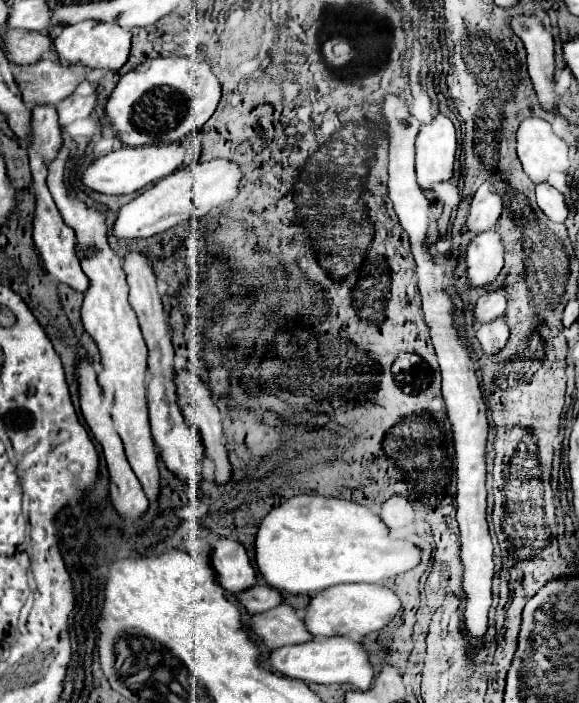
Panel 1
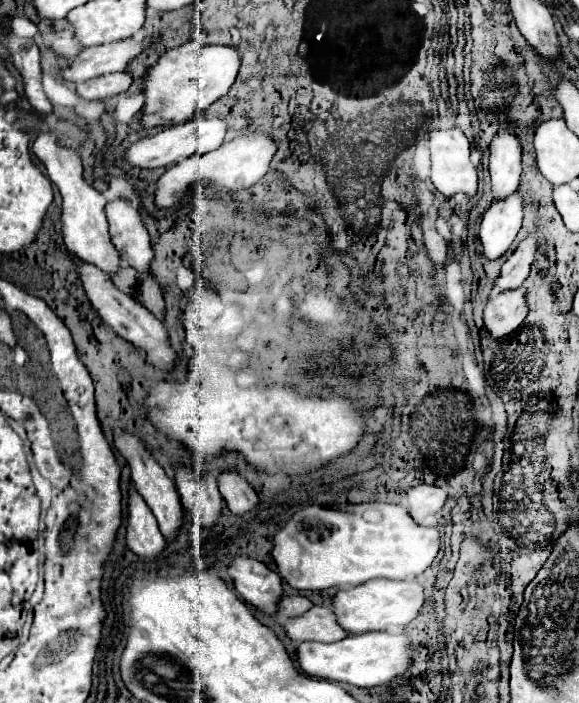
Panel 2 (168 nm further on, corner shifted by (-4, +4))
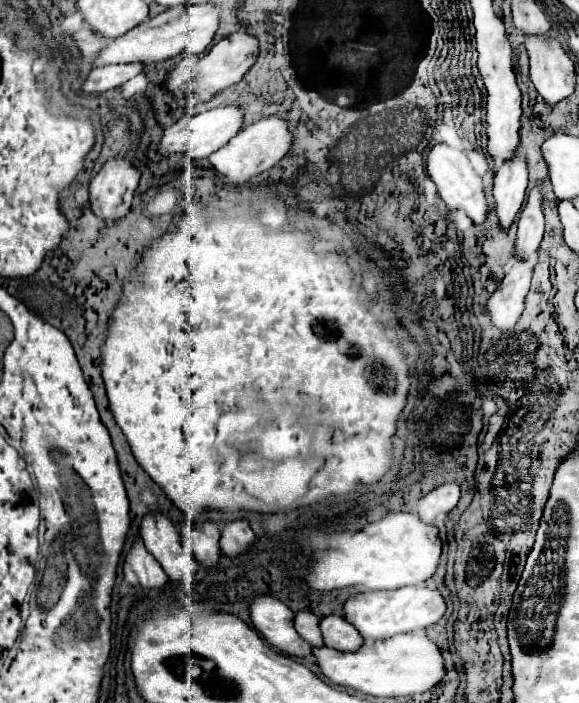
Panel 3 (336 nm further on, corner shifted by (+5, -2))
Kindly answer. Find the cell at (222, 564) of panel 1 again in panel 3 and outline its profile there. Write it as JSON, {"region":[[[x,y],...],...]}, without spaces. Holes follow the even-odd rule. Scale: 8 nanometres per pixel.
{"region":[[[256,594],[250,604],[250,618],[254,628],[276,650],[292,656],[310,656],[310,644],[306,644],[292,626],[294,612],[276,596]]]}

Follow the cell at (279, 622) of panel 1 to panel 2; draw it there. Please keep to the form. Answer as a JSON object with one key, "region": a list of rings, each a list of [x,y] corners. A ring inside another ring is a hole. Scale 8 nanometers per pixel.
{"region":[[[313,606],[311,612],[295,620],[283,620],[287,636],[297,642],[317,640],[317,642],[339,642],[347,638],[347,630],[341,628],[337,616],[327,606]]]}

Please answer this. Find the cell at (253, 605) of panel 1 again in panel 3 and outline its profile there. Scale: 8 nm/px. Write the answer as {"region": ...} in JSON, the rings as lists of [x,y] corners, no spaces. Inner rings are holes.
{"region":[[[308,610],[296,612],[294,614],[294,628],[310,646],[322,646],[322,634],[318,630],[318,616],[316,614],[312,614]]]}

